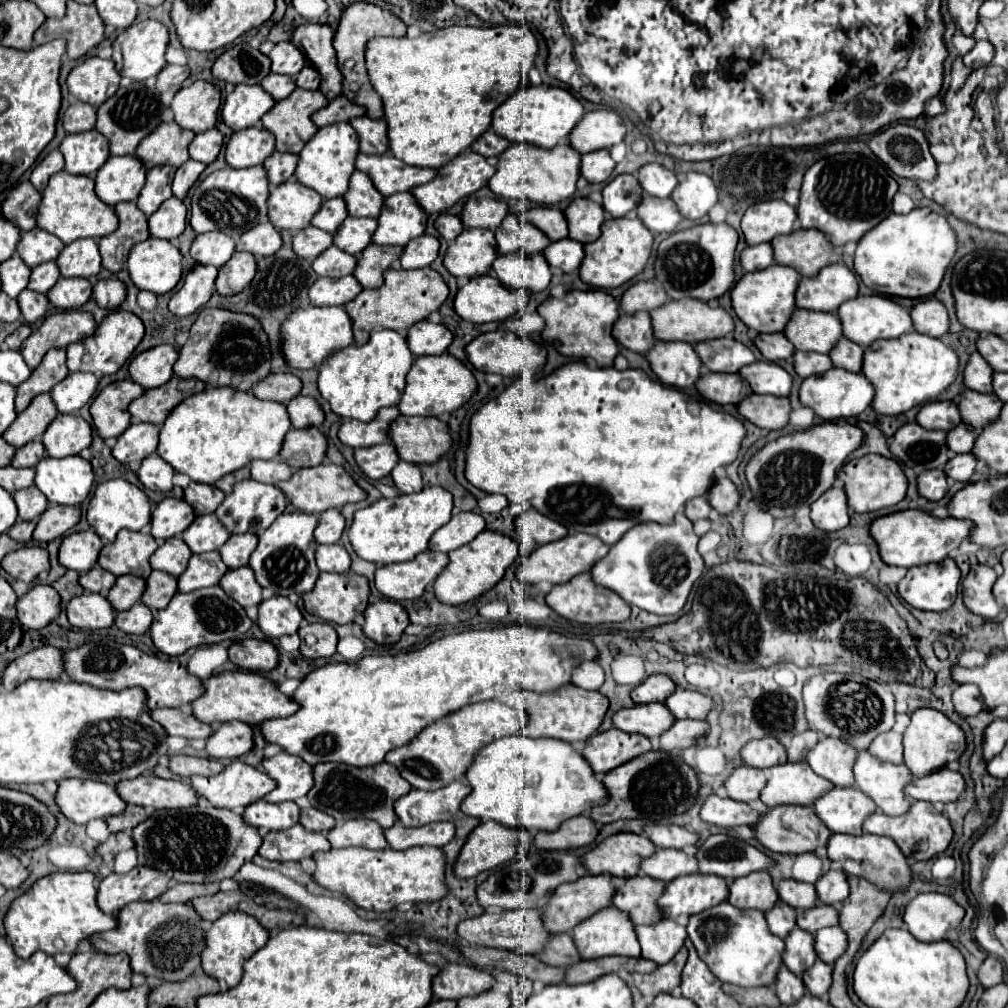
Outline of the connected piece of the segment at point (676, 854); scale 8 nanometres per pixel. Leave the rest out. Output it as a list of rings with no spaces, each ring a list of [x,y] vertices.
[[[658,849],[650,859],[642,861],[640,873],[668,883],[676,877],[698,873],[698,859],[680,849]]]

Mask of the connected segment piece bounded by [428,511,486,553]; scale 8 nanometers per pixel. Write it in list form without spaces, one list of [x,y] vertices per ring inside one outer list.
[[[456,513],[452,515],[452,519],[440,527],[432,539],[428,549],[430,551],[442,551],[442,553],[450,553],[452,549],[458,549],[466,543],[470,543],[478,533],[482,533],[486,527],[482,515],[478,513]]]

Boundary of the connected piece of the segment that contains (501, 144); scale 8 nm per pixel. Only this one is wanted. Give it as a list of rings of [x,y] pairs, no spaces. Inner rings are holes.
[[[488,129],[486,133],[482,133],[482,137],[478,137],[470,149],[482,157],[498,157],[506,147],[510,145],[510,141],[506,141],[504,137],[498,137],[492,129]]]

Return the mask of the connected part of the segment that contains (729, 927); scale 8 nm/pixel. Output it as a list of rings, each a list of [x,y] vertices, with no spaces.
[[[728,901],[690,917],[688,937],[694,943],[698,957],[722,981],[738,987],[770,987],[782,967],[784,941],[770,933],[764,913],[742,911]]]

